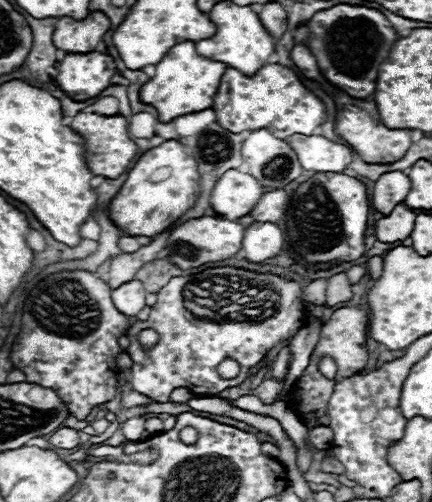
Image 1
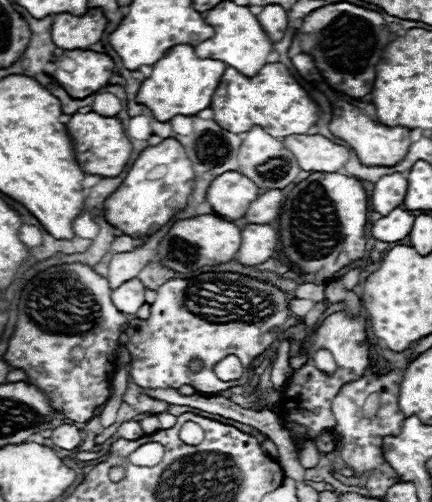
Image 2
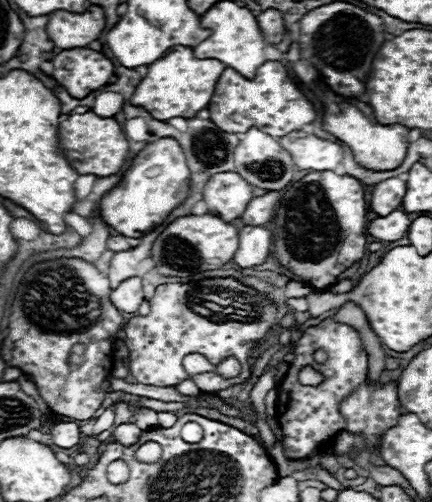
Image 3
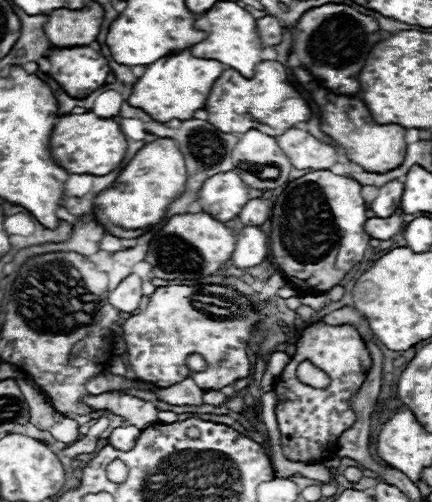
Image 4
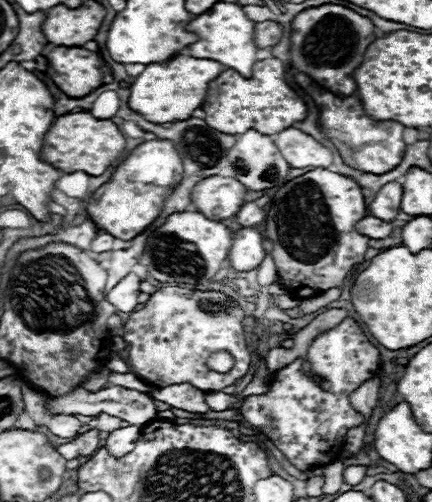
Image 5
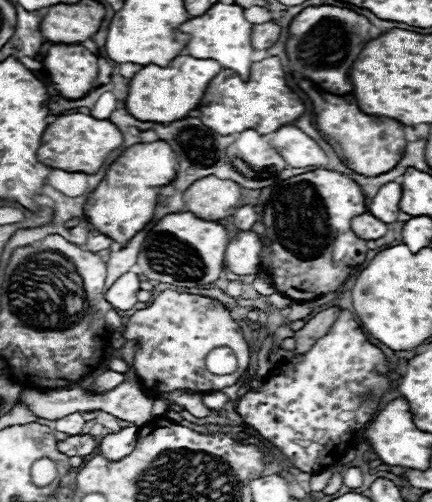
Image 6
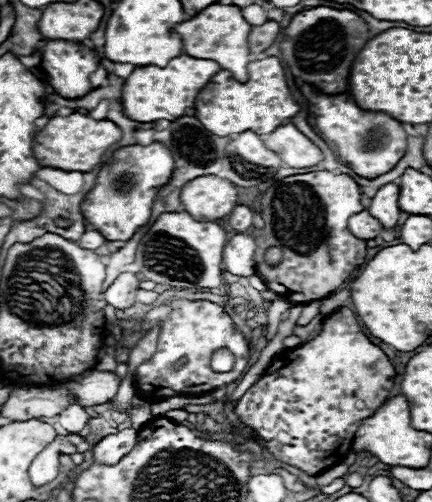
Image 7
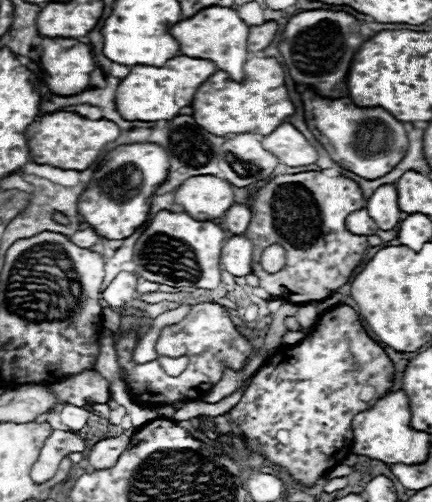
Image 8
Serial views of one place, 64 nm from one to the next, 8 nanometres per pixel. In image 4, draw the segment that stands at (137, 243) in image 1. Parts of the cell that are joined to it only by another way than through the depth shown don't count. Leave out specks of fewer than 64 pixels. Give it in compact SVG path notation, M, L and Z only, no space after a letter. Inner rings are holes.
M106 234L104 240L102 240L102 244L100 244L100 248L106 250L106 252L118 252L120 248L132 248L132 246L136 244L137 238L123 239L116 238L116 236L112 236L112 234Z

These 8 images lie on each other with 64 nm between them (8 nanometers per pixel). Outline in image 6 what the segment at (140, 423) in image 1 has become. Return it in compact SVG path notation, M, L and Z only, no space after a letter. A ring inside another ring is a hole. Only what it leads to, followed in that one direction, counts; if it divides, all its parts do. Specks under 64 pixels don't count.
M126 426L118 432L112 432L108 434L100 446L98 446L98 452L108 456L108 460L120 460L124 456L128 456L128 452L134 450L136 446L136 438L138 438L138 426Z

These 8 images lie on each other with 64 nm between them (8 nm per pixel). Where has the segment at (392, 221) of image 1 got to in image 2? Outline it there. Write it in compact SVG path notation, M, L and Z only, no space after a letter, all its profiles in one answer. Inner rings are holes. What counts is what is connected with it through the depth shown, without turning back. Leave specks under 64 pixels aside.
M398 206L388 216L382 216L380 220L374 222L372 236L380 242L398 242L410 234L412 224L414 224L414 216L406 208Z

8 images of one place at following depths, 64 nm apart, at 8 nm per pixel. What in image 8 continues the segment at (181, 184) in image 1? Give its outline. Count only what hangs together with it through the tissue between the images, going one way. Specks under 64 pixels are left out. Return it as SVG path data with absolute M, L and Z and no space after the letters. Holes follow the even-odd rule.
M124 144L114 148L94 172L84 196L80 196L80 214L96 234L108 240L124 240L140 228L150 212L150 196L168 178L168 154L158 144Z

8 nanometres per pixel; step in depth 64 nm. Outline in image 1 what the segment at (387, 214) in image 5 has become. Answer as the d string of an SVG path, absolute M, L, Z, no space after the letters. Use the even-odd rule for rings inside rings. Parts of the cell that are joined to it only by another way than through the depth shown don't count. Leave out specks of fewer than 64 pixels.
M400 170L386 172L374 184L372 204L378 212L390 214L394 206L408 196L408 192L410 192L410 178L404 172Z

